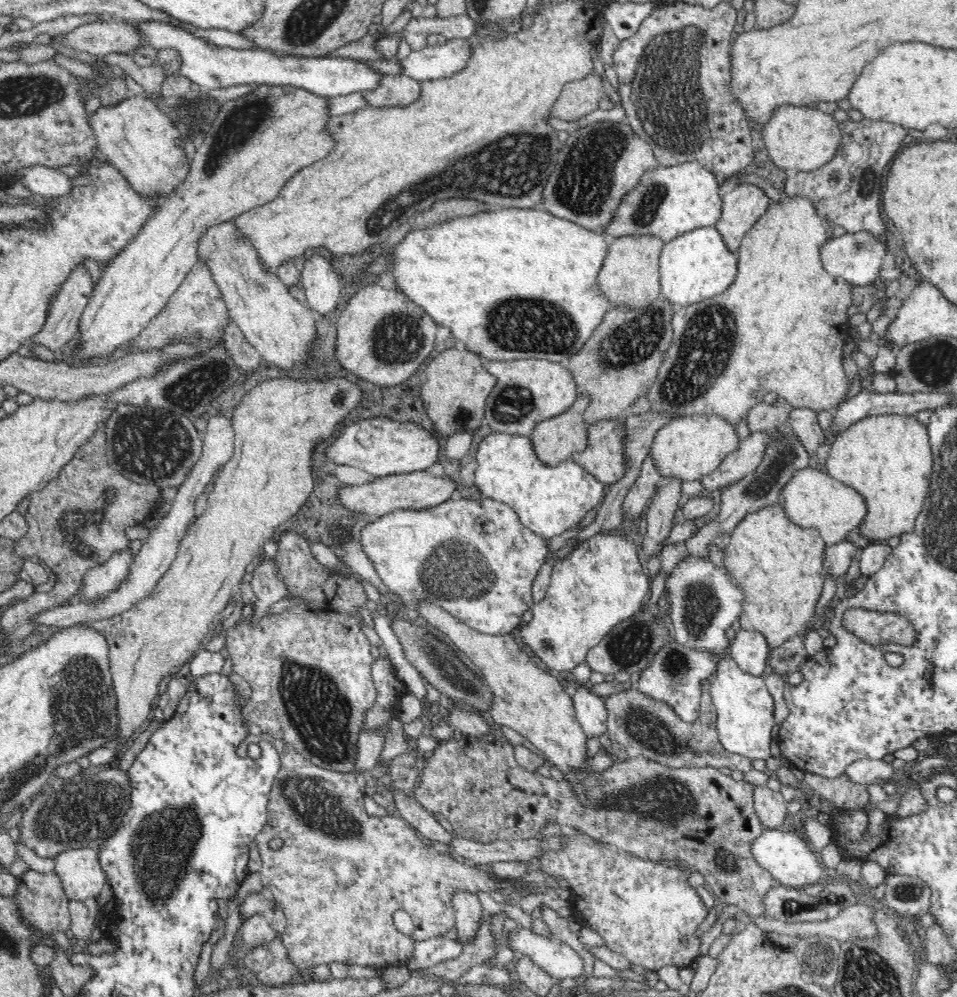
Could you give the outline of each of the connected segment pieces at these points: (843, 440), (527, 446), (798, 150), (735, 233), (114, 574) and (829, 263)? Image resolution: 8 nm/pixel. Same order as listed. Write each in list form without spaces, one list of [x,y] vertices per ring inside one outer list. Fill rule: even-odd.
[[[914,415],[864,418],[836,435],[822,468],[830,477],[863,496],[867,513],[858,527],[859,534],[868,542],[885,542],[893,536],[912,532],[931,486],[933,453],[927,428]]]
[[[493,432],[482,440],[475,460],[478,464],[478,468],[475,470],[475,486],[480,490],[482,497],[502,501],[514,508],[522,524],[536,534],[543,536],[547,542],[552,536],[560,536],[568,528],[576,526],[590,510],[600,505],[604,496],[604,484],[590,473],[586,473],[586,470],[582,469],[582,466],[577,462],[568,460],[554,467],[546,466],[540,462],[538,455],[534,453],[531,437]]]
[[[813,105],[778,106],[770,120],[762,126],[762,138],[769,158],[776,166],[776,173],[780,174],[785,169],[792,168],[799,172],[810,172],[830,162],[841,143],[841,132],[837,122],[832,114],[814,109]]]
[[[739,183],[735,189],[721,196],[722,214],[715,227],[722,235],[727,249],[735,254],[748,234],[769,208],[768,196],[756,185]]]
[[[125,549],[122,550],[122,552],[114,554],[113,557],[111,557],[110,560],[106,561],[104,564],[90,569],[85,574],[81,592],[75,598],[75,601],[79,601],[81,598],[83,598],[83,600],[94,600],[94,598],[106,596],[108,592],[116,590],[116,588],[118,588],[118,586],[124,582],[124,578],[128,576],[130,566],[132,566],[132,562],[134,562],[134,560],[135,556],[133,556],[128,549]]]
[[[862,230],[862,232],[856,232],[856,234],[845,233],[837,238],[828,239],[821,248],[821,261],[825,271],[834,278],[844,279],[852,285],[860,286],[870,284],[877,278],[879,270],[882,268],[882,257],[887,251],[886,241],[881,242],[877,236],[872,236],[869,232]]]

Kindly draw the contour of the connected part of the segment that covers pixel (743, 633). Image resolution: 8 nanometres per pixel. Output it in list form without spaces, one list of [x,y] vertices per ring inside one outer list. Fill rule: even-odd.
[[[741,629],[729,642],[729,657],[748,674],[760,677],[768,671],[769,646],[761,632]]]

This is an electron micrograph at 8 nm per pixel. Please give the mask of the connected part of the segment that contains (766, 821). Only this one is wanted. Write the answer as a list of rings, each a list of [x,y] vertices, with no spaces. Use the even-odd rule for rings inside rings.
[[[766,784],[755,787],[753,805],[764,828],[785,829],[790,814],[780,791],[772,791]]]

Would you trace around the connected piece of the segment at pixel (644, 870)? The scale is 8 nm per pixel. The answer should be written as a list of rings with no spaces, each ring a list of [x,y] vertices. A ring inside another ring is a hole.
[[[567,830],[563,847],[544,853],[540,858],[540,868],[546,875],[560,876],[568,882],[570,903],[576,907],[573,917],[582,927],[588,926],[590,930],[596,931],[608,949],[626,957],[634,966],[640,966],[646,972],[657,972],[665,966],[687,968],[702,957],[698,944],[700,940],[695,934],[706,921],[713,920],[714,912],[706,908],[698,892],[689,884],[690,869],[684,865],[670,867],[664,861],[658,863],[652,859],[632,857],[613,846],[594,841],[580,830]],[[683,938],[688,939],[687,944],[682,944]]]

